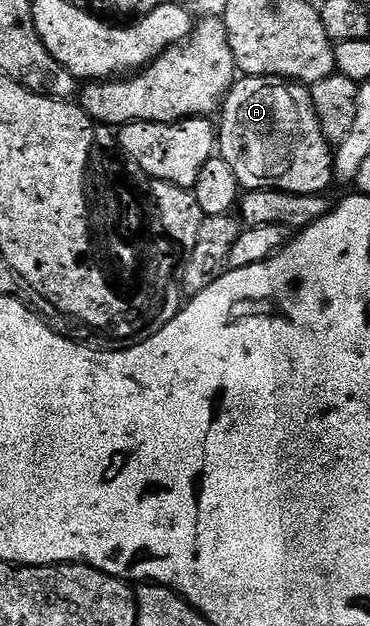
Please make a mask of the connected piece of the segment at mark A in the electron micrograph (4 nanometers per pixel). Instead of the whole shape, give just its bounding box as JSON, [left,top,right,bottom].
[217,76,333,196]

